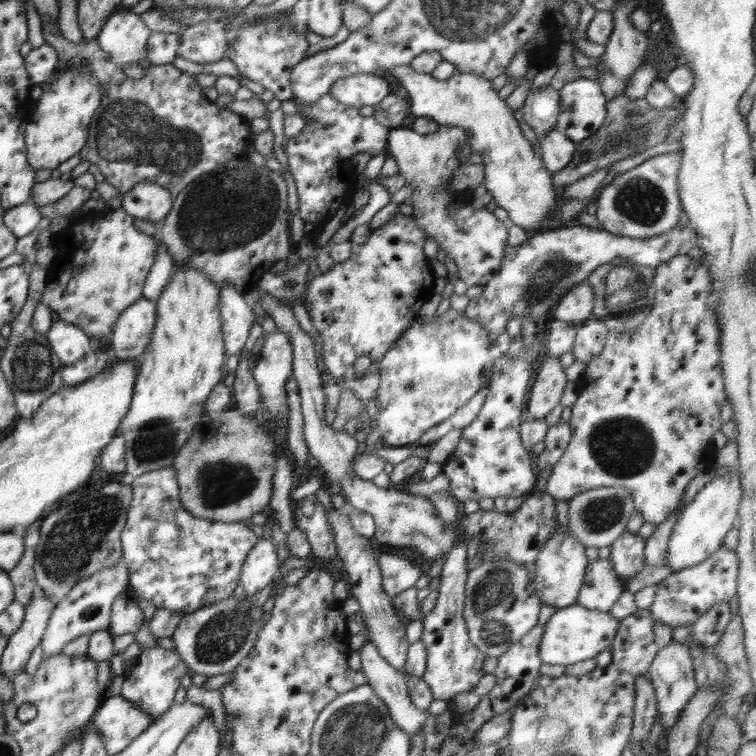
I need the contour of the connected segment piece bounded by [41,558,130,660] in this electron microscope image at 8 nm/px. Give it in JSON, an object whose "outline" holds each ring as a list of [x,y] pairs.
{"outline":[[[120,558],[112,568],[102,568],[92,576],[76,582],[72,590],[66,594],[66,598],[54,605],[41,640],[42,660],[48,660],[50,656],[62,653],[64,646],[78,636],[108,629],[112,605],[130,588],[129,574],[126,562]]]}

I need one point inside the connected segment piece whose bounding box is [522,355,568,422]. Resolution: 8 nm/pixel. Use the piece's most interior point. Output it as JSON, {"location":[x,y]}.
{"location":[546,393]}

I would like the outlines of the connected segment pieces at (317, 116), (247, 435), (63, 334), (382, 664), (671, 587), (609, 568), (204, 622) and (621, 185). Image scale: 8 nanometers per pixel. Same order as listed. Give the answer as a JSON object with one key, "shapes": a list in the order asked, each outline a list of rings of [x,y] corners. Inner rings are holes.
{"shapes":[[[[330,93],[324,94],[312,104],[305,104],[298,98],[292,98],[292,101],[300,108],[301,112],[298,114],[304,118],[306,125],[297,136],[289,138],[284,151],[288,157],[288,166],[296,182],[297,194],[300,198],[299,214],[307,229],[314,227],[321,232],[341,206],[351,206],[353,203],[361,178],[360,174],[356,174],[354,164],[352,164],[354,154],[368,152],[373,157],[376,154],[386,153],[390,128],[382,126],[373,116],[362,116],[358,111],[359,108],[337,102]]],[[[237,409],[200,422],[171,465],[175,471],[182,506],[198,518],[227,523],[248,522],[256,512],[269,512],[276,460],[274,449],[275,443],[269,430],[257,423],[252,415],[243,414]]],[[[59,319],[52,323],[46,338],[62,363],[60,372],[63,386],[74,388],[94,378],[102,369],[97,348],[78,325]]],[[[367,640],[357,652],[360,654],[361,672],[364,674],[365,684],[368,684],[374,690],[374,693],[386,703],[394,723],[406,732],[409,739],[412,739],[412,735],[422,729],[424,721],[428,719],[428,712],[416,708],[416,706],[412,704],[407,692],[405,676],[399,670],[396,670],[396,668],[378,652],[376,645],[372,645],[370,641]]],[[[724,546],[706,561],[670,573],[656,585],[656,596],[650,605],[652,618],[672,631],[678,626],[692,626],[696,620],[720,602],[730,602],[737,595],[737,553]]],[[[598,558],[587,566],[577,604],[588,610],[609,612],[624,590],[626,580],[614,572],[612,561]]],[[[232,594],[226,600],[184,614],[172,633],[172,644],[194,673],[208,677],[231,673],[253,649],[261,629],[262,613],[262,607],[254,606],[250,595]]],[[[676,152],[649,158],[638,166],[613,178],[601,189],[595,216],[602,228],[612,235],[628,238],[652,238],[676,227],[683,216],[678,194],[678,169],[682,156]]]]}

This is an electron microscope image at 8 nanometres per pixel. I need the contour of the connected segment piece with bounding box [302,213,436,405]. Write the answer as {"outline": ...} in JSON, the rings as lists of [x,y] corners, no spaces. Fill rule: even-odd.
{"outline":[[[396,213],[386,225],[371,230],[364,243],[351,241],[352,253],[346,261],[336,262],[328,271],[320,273],[306,284],[306,295],[302,297],[312,328],[322,340],[323,346],[318,349],[321,366],[328,369],[328,374],[336,380],[338,388],[351,388],[356,398],[365,405],[377,397],[380,378],[378,361],[393,347],[402,332],[416,320],[422,304],[435,294],[436,276],[429,258],[424,254],[425,242],[426,236],[413,217]],[[360,356],[368,356],[372,359],[372,364],[358,376],[354,370],[354,361]]]}

